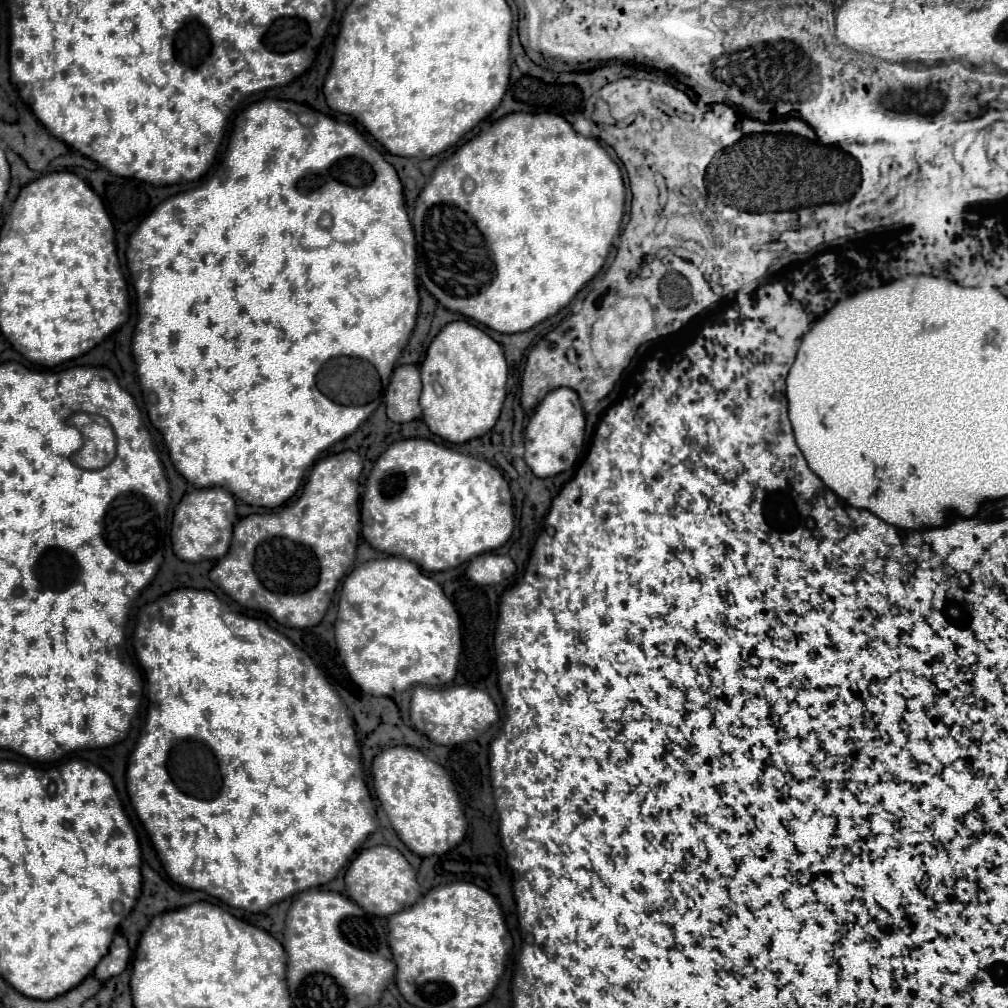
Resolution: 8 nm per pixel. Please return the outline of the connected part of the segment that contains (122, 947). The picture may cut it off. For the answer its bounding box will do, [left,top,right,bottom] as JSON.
[93,934,131,982]

